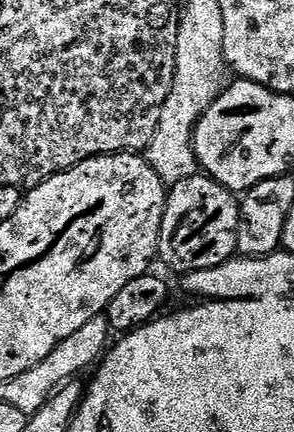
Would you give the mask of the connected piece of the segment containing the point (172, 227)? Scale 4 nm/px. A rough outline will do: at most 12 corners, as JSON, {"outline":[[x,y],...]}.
{"outline":[[207,175],[168,189],[159,264],[237,256],[237,194]]}

